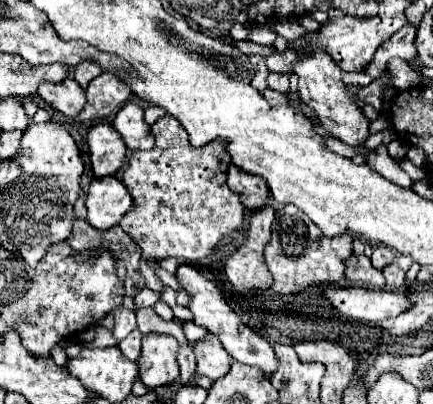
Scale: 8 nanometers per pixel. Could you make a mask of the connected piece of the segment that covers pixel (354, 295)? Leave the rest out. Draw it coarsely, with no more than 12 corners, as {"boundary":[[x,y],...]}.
{"boundary":[[327,286],[345,318],[379,324],[409,308],[401,292]]}

